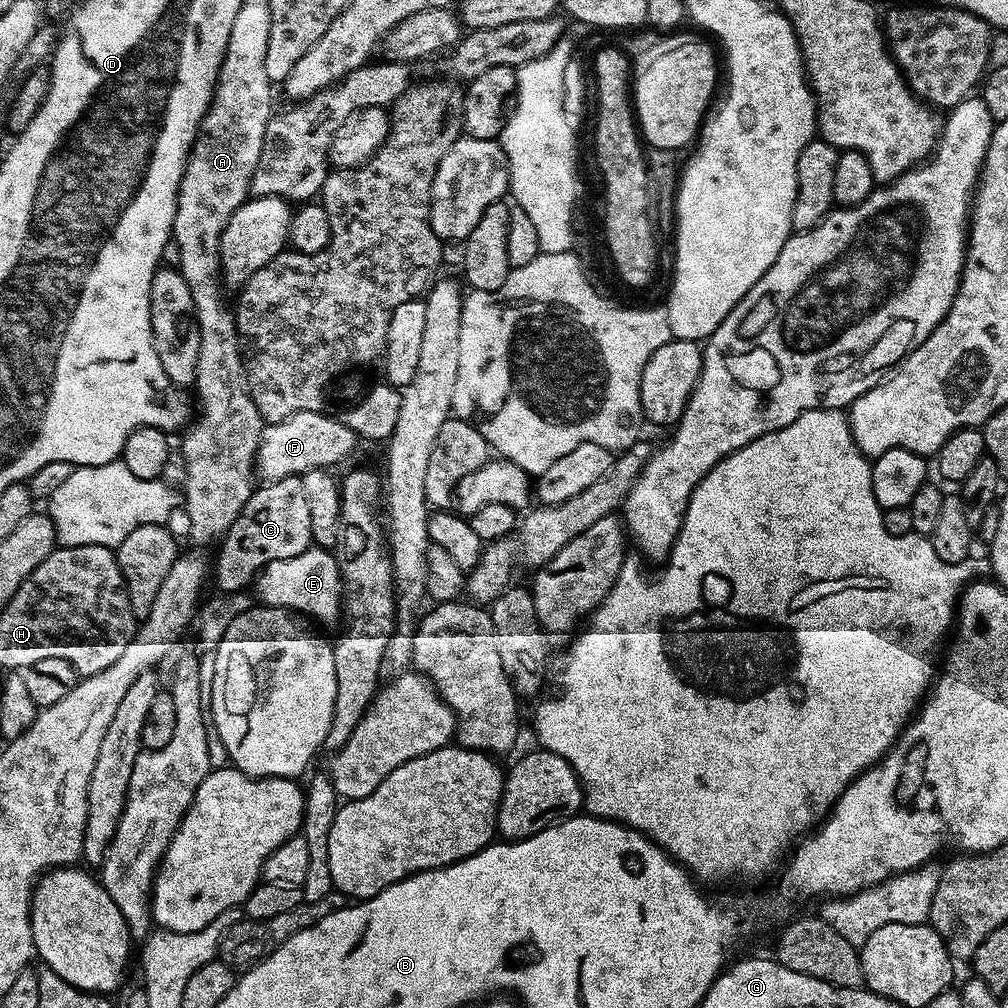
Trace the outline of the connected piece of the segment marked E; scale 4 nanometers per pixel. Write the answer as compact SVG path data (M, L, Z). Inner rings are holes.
M309 546L294 558L282 558L266 565L254 581L254 596L261 605L291 610L305 617L313 616L324 624L332 624L342 616L342 581L336 557L327 548Z

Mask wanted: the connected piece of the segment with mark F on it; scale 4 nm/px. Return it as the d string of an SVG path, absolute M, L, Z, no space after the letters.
M295 412L276 424L265 423L258 442L254 472L261 481L271 482L287 476L300 476L311 468L331 469L344 460L358 444L358 438L344 425L343 419L324 412Z

